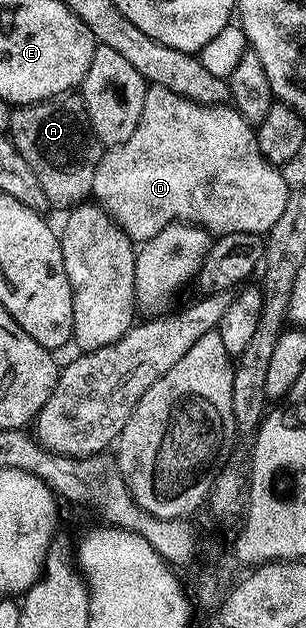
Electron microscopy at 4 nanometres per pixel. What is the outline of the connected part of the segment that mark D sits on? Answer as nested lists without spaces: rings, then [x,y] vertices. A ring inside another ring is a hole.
[[[147,85],[140,124],[136,124],[136,132],[124,144],[109,147],[103,153],[96,168],[93,197],[138,244],[173,222],[202,225],[214,236],[236,232],[264,236],[284,216],[288,184],[281,169],[261,155],[255,131],[231,105],[201,106],[184,96],[176,96],[176,92],[168,92],[168,88]]]

